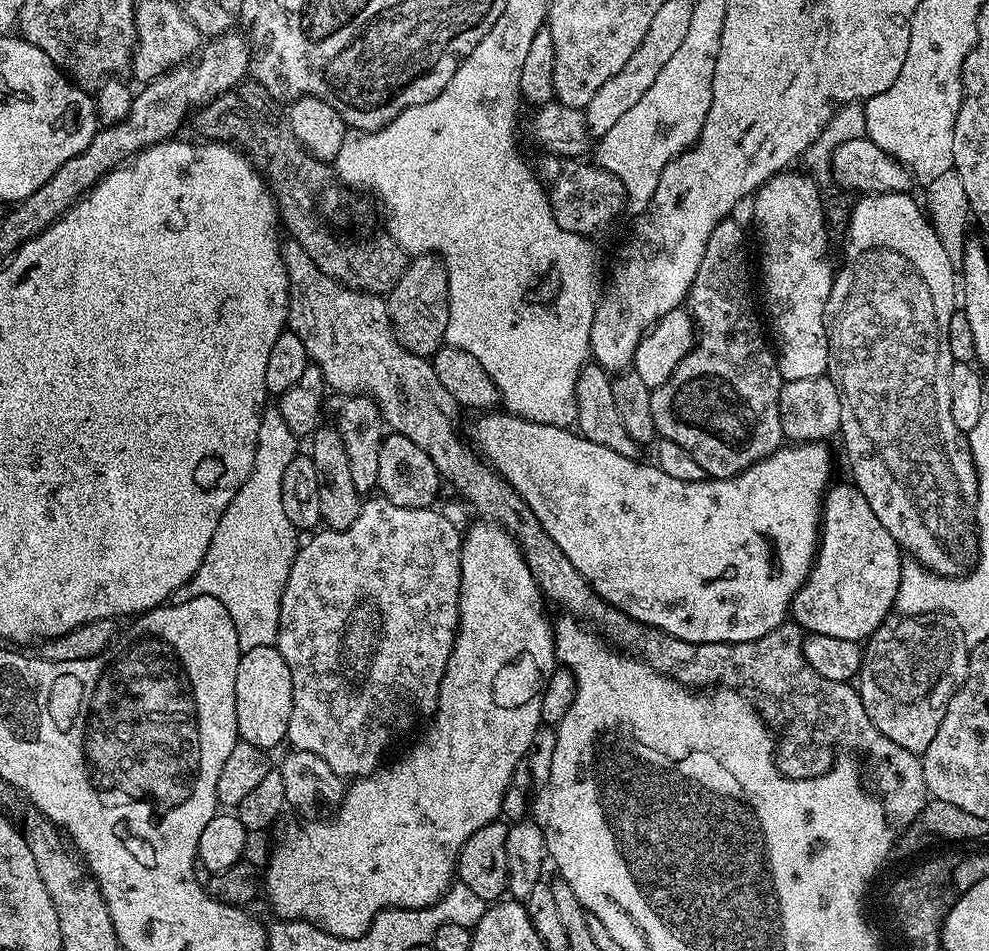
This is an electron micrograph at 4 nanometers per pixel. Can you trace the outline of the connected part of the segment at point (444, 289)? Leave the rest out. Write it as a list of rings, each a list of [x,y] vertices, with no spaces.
[[[435,254],[411,257],[408,268],[398,278],[392,291],[387,293],[386,303],[392,329],[400,345],[416,356],[435,356],[445,343],[446,322],[450,314],[448,271],[443,260]]]

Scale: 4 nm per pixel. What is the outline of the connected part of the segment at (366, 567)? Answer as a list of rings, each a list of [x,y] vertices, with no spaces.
[[[383,498],[375,499],[365,499],[361,503],[358,518],[354,518],[354,526],[337,532],[317,531],[317,536],[305,548],[303,545],[297,551],[280,599],[280,621],[275,648],[286,660],[290,678],[293,679],[293,710],[290,715],[287,743],[295,751],[318,754],[318,758],[322,758],[326,766],[330,766],[330,770],[334,770],[334,774],[341,778],[359,778],[375,772],[381,763],[380,755],[387,750],[395,732],[404,732],[415,720],[427,721],[435,713],[442,678],[450,662],[456,631],[460,628],[461,529],[446,522],[443,511],[435,507],[403,508],[394,506],[394,502]]]

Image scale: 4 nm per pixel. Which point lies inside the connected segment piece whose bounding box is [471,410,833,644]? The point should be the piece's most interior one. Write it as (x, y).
(716, 561)

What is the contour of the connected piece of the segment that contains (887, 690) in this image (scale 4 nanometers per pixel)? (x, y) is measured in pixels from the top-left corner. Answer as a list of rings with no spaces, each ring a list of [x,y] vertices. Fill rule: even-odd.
[[[925,614],[897,621],[868,637],[860,662],[858,691],[870,722],[890,742],[922,754],[934,742],[934,734],[938,734],[938,726],[946,718],[950,698],[968,677],[970,641],[952,616]]]

